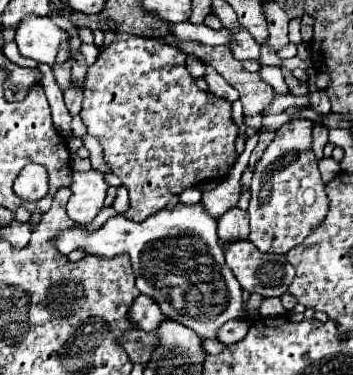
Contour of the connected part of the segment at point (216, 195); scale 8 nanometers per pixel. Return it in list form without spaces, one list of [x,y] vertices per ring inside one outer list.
[[[260,132],[246,140],[242,156],[236,160],[234,168],[230,170],[230,176],[226,176],[226,180],[222,180],[214,190],[204,192],[202,196],[202,204],[204,208],[212,214],[212,216],[222,216],[226,210],[234,208],[242,196],[242,172],[248,166],[250,155],[255,148],[260,137]]]

